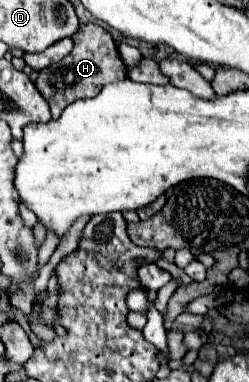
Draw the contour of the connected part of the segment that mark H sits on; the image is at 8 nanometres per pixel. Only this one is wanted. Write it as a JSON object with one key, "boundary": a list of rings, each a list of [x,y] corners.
{"boundary":[[[83,24],[77,36],[73,36],[73,44],[73,50],[61,62],[43,68],[35,80],[37,88],[43,92],[45,100],[51,106],[53,118],[57,118],[57,114],[61,114],[63,108],[73,100],[97,96],[107,82],[119,82],[127,76],[127,68],[119,56],[117,44],[103,26]]]}

